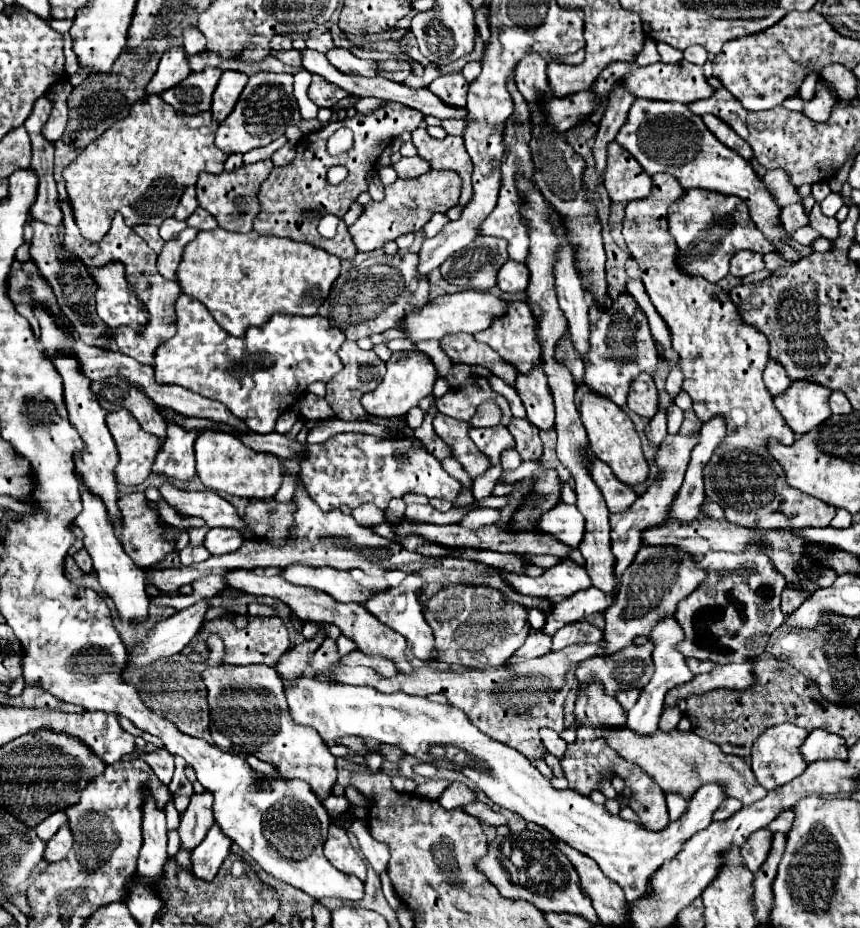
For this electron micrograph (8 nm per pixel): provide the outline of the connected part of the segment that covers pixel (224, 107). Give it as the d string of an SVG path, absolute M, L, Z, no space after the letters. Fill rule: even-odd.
M223 71L211 103L213 121L223 121L225 115L229 115L229 111L233 109L233 103L237 101L237 95L241 93L241 87L245 87L245 81L247 81L245 73Z

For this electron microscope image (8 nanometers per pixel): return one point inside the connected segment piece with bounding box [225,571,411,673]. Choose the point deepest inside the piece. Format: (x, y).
(355, 622)

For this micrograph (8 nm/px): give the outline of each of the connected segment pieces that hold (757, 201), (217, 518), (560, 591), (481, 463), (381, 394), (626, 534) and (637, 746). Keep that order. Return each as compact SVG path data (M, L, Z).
M635 99L625 125L617 133L615 141L627 149L637 163L645 169L645 173L669 173L673 175L685 191L689 189L705 189L717 191L723 195L735 195L743 199L749 207L751 219L761 227L767 239L777 243L777 251L785 259L799 261L803 255L793 247L781 243L781 235L777 231L779 223L779 205L765 191L763 181L755 175L749 161L741 159L733 149L719 143L719 139L707 129L701 117L691 113L685 105L675 101L655 101L655 99Z
M165 481L159 487L159 493L175 511L179 511L179 513L185 511L185 515L197 515L197 517L205 519L205 526L189 528L189 544L191 546L204 544L209 527L231 527L231 529L239 531L245 541L255 541L257 539L255 533L237 515L235 507L229 501L225 501L223 497L219 497L215 491L183 491L183 489L175 487L173 483Z
M563 559L557 565L543 571L539 577L527 577L517 573L503 573L503 581L517 587L517 593L531 597L569 597L585 587L591 587L587 571L571 559Z
M441 413L433 419L435 433L451 447L451 455L463 465L471 481L479 475L483 475L489 469L489 457L477 449L477 445L469 437L471 423L455 421L453 417L445 417Z
M415 349L415 351L395 351L391 355L391 359L387 361L387 373L385 373L383 381L379 383L379 387L375 391L365 395L361 399L361 403L363 403L365 411L375 415L375 417L403 417L403 415L407 415L407 411L411 407L419 405L419 401L423 397L431 395L437 379L439 379L437 367L433 365L433 361L427 353L423 353L419 349Z
M689 433L689 435L667 435L655 455L655 465L661 473L661 477L645 491L637 497L637 501L627 507L621 513L613 513L611 515L611 547L613 547L613 555L615 555L615 579L617 585L621 583L621 575L623 571L633 563L633 555L639 551L641 547L641 527L651 527L653 523L661 523L667 519L671 505L681 489L687 465L689 465L689 455L693 451L693 447L697 445L699 433Z
M601 727L601 731L609 747L613 747L625 761L635 763L649 773L665 793L673 791L691 799L693 791L697 791L701 783L717 779L717 783L729 783L729 797L741 799L743 805L755 803L767 795L767 791L757 783L749 759L727 755L715 743L695 735L693 731L679 731L677 727L669 733L659 729L653 735L641 735L629 727Z

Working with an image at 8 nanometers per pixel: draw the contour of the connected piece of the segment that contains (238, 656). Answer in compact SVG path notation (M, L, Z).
M221 617L221 619L213 619L205 623L205 627L197 633L197 637L205 641L211 633L219 633L219 637L225 641L223 663L229 663L229 665L251 665L251 663L275 665L279 657L289 649L289 633L281 619L271 621L271 617L249 617L247 629L237 631L229 619Z

